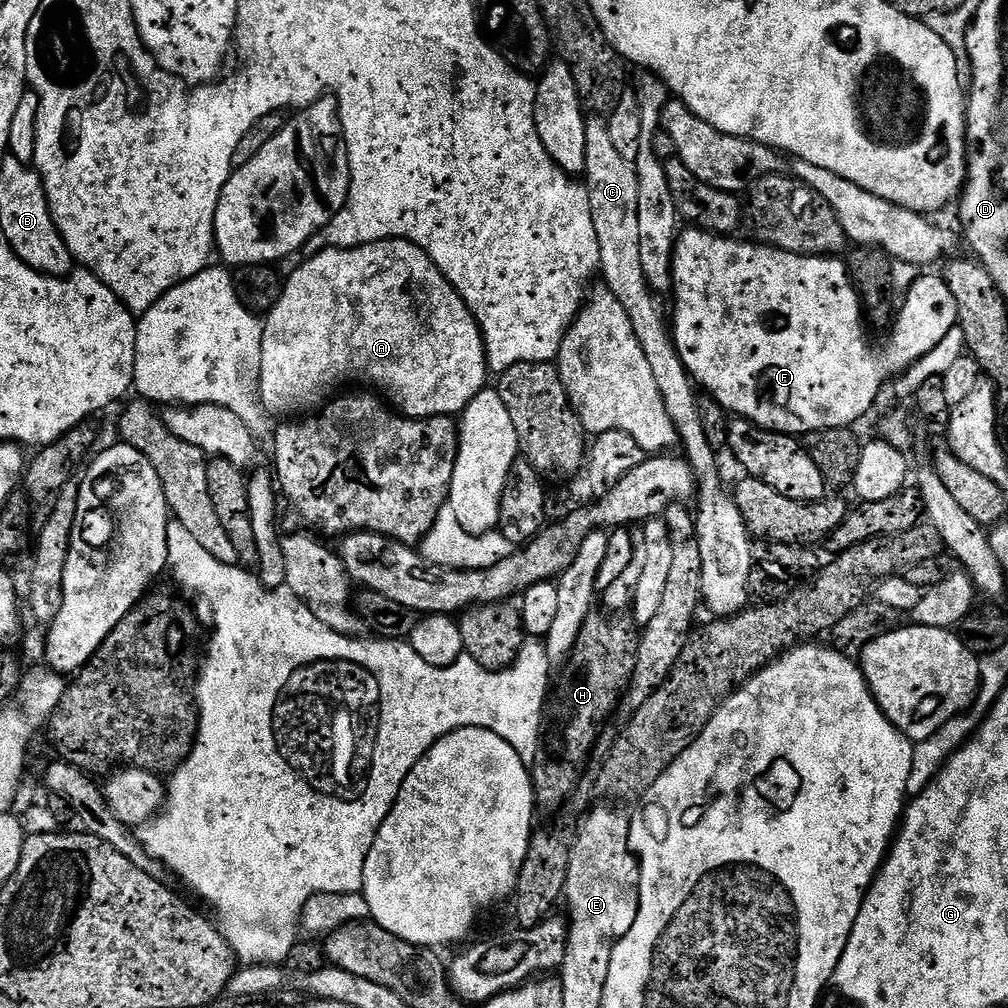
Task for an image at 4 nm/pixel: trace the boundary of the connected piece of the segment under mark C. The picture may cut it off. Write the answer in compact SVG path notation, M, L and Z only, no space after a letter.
M592 114L587 117L586 126L586 166L582 173L582 183L588 190L590 214L594 218L594 234L598 234L598 250L600 251L599 275L604 276L603 283L612 291L614 298L626 306L626 314L630 314L630 326L634 326L634 338L642 346L642 354L646 354L646 362L650 362L650 371L654 374L654 382L658 382L658 394L662 394L662 402L666 406L666 414L670 414L670 422L674 422L679 443L684 443L683 459L692 467L698 485L698 499L695 501L694 519L698 550L702 550L702 586L700 594L703 607L712 611L716 618L732 616L742 612L750 604L748 583L750 570L754 563L753 537L748 531L746 522L738 510L735 499L724 493L720 485L720 468L716 465L716 452L704 433L704 420L700 417L700 404L696 401L697 385L689 376L686 366L672 340L669 323L666 321L666 308L660 305L661 297L646 282L646 274L642 274L642 258L638 251L638 178L633 164L626 162L622 154L612 145L607 119Z

